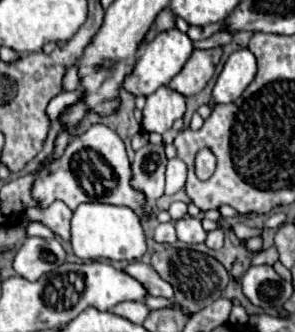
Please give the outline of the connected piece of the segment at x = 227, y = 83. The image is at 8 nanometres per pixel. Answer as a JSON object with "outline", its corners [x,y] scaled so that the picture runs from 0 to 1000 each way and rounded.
{"outline":[[[810,148],[783,160],[722,262],[722,310],[790,310],[858,244],[864,220],[871,190],[864,166],[844,148]]]}

